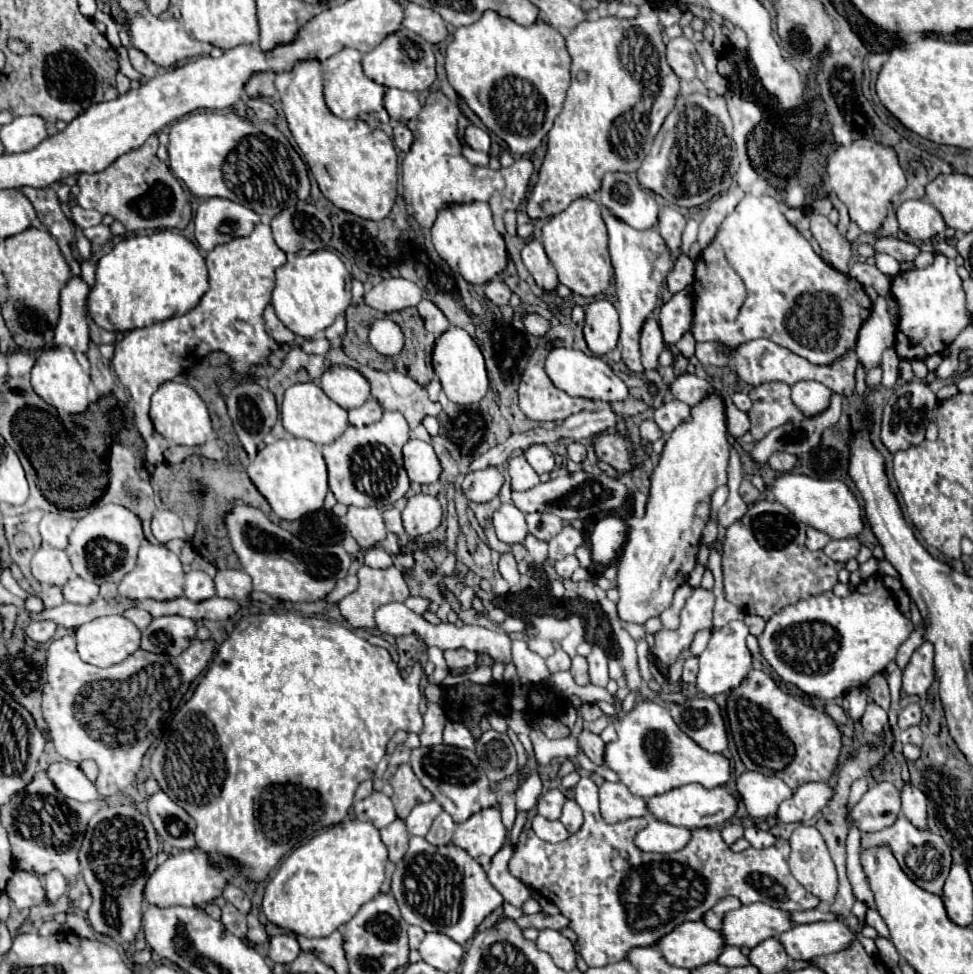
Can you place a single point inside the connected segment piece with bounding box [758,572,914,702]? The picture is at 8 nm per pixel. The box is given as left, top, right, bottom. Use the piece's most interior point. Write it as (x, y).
(825, 645)

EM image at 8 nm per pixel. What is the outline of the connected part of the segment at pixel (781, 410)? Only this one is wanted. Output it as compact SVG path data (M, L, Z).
M784 382L760 384L750 392L752 408L748 412L752 422L754 440L762 440L770 430L784 426L786 422L800 422L804 414L790 398L790 386Z

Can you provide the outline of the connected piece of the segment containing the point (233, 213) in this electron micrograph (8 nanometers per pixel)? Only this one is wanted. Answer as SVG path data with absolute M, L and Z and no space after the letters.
M208 198L196 210L194 236L206 252L240 236L250 236L260 216L228 198Z

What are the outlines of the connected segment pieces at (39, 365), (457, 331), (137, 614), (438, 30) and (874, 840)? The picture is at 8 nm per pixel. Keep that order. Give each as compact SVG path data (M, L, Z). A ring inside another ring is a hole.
M50 348L42 352L32 368L32 388L48 404L58 410L59 417L80 414L88 408L88 384L90 376L82 370L74 352L68 348Z
M448 328L440 338L436 338L434 346L434 372L442 382L442 390L446 396L456 404L474 404L480 402L489 390L489 379L486 370L484 356L478 348L478 344L472 340L468 332L462 328Z
M128 608L128 610L124 610L124 616L128 620L132 620L138 630L144 630L152 622L152 616L146 610L142 610L142 608Z
M408 2L404 6L404 20L402 26L420 34L424 40L438 44L448 36L446 24L438 12L432 12L432 8L424 8L416 2Z
M900 816L896 820L896 824L892 824L890 828L884 828L880 832L872 832L872 834L862 834L862 846L876 846L876 844L888 844L896 856L896 860L900 862L900 866L904 868L904 872L914 878L914 882L934 894L942 894L942 886L944 880L950 872L950 864L952 864L952 856L950 856L950 846L946 844L946 840L940 834L934 834L932 830L920 830L916 828L906 816Z

